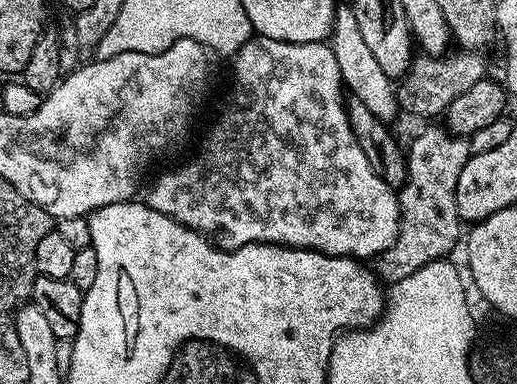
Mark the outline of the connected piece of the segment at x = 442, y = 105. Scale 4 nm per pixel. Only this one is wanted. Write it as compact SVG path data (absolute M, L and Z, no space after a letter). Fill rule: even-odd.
M454 49L441 55L422 53L419 56L419 59L417 56L407 66L406 74L397 84L396 96L398 106L405 114L407 111L408 114L419 115L422 119L429 115L441 116L460 93L472 89L472 85L476 85L476 81L480 81L487 74L486 55L476 51Z

